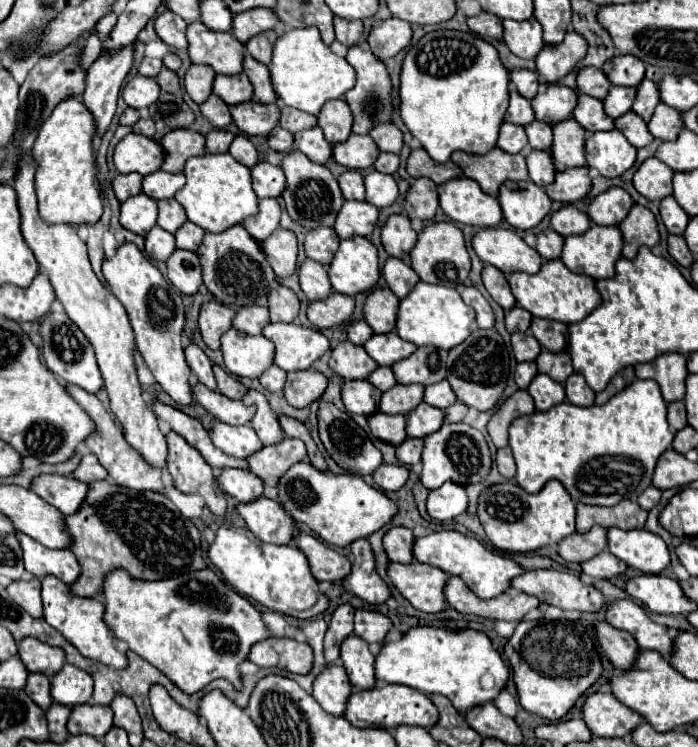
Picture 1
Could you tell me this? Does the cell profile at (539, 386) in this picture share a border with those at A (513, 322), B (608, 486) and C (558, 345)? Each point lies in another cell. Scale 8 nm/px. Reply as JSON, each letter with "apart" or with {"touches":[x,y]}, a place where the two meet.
{"A":"apart","B":{"touches":[549,408]},"C":"apart"}

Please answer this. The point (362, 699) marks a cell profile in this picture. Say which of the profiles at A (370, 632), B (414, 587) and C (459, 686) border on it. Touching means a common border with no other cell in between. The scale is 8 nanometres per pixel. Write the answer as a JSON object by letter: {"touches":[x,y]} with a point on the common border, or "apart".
{"A":"apart","B":"apart","C":{"touches":[405,685]}}

